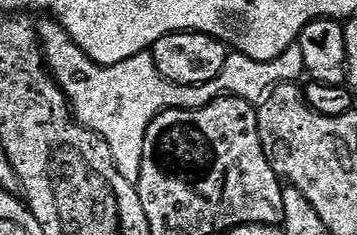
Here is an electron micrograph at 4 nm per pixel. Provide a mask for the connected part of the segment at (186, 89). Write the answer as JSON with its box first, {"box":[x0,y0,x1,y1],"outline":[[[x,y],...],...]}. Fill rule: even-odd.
{"box":[37,20,306,182],"outline":[[[39,20],[37,26],[38,44],[42,47],[42,56],[46,58],[46,68],[69,99],[78,124],[91,129],[108,143],[120,175],[132,182],[137,182],[140,175],[144,135],[156,114],[166,109],[199,109],[224,96],[258,103],[275,85],[297,82],[297,77],[301,78],[306,72],[304,55],[300,55],[300,47],[295,43],[284,51],[284,55],[271,61],[248,59],[242,53],[231,52],[216,79],[203,85],[177,85],[165,81],[160,71],[156,71],[153,52],[132,55],[132,59],[124,59],[124,63],[97,65],[92,58],[84,55],[84,51],[80,51],[60,22],[45,20]]]}

